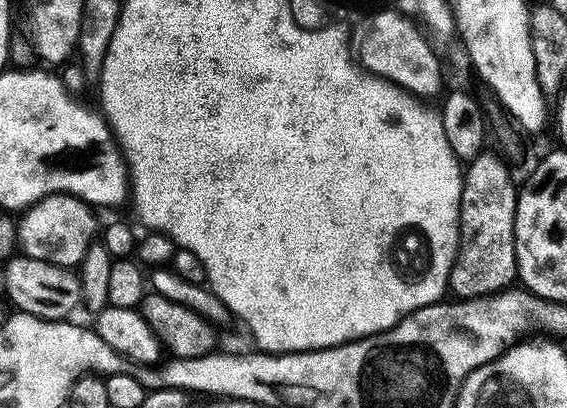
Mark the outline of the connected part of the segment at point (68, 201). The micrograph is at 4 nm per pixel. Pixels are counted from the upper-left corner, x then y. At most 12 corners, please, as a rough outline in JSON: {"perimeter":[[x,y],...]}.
{"perimeter":[[49,196],[17,221],[34,259],[73,269],[100,232],[77,196]]}

